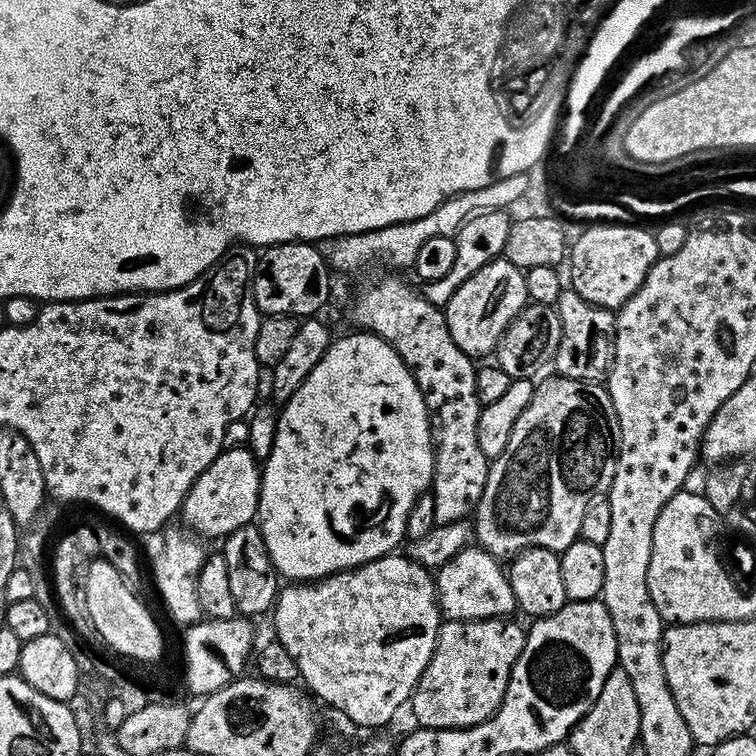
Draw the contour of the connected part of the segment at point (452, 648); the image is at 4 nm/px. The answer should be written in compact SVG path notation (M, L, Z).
M462 619L441 627L434 658L410 701L419 727L454 732L458 728L476 728L495 716L514 678L516 663L524 653L525 629L510 621Z

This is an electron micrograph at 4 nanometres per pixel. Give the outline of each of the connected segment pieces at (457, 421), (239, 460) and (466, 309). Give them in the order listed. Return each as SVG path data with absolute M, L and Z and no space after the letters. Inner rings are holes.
M435 416L438 425L436 479L434 481L434 511L436 524L456 524L475 513L488 485L490 461L478 446L480 416Z
M247 447L231 448L221 452L184 499L183 523L197 536L209 541L223 541L230 534L253 523L260 515L261 461Z
M506 258L494 261L490 266L478 270L458 294L446 305L448 329L454 342L468 356L488 356L509 335L516 321L529 307L527 275Z

